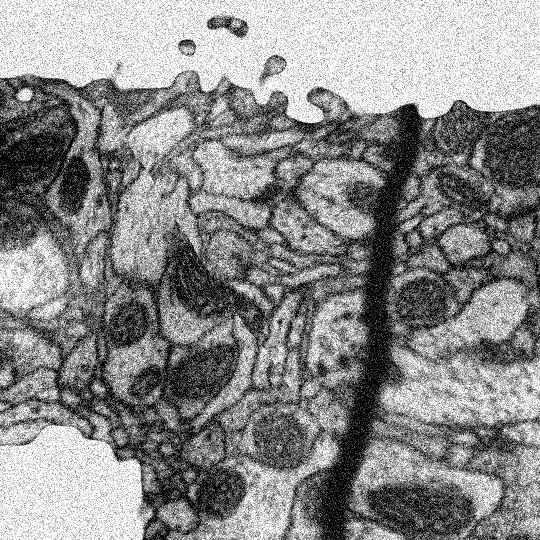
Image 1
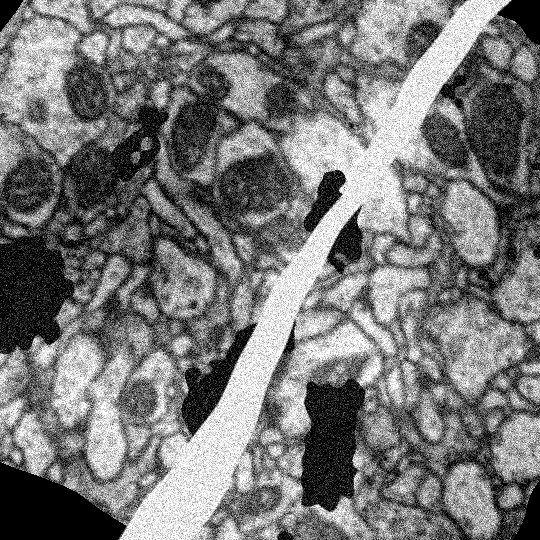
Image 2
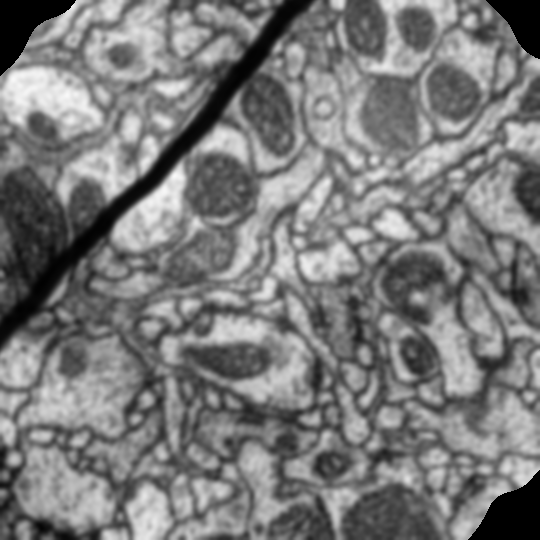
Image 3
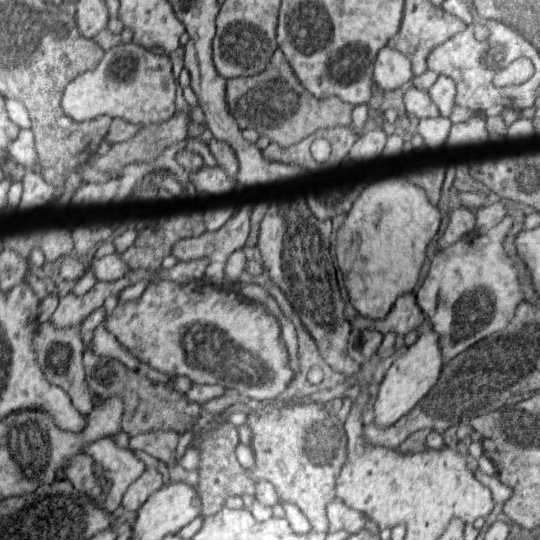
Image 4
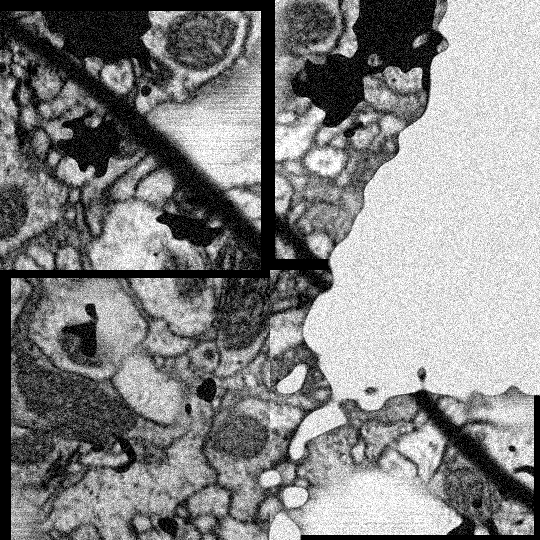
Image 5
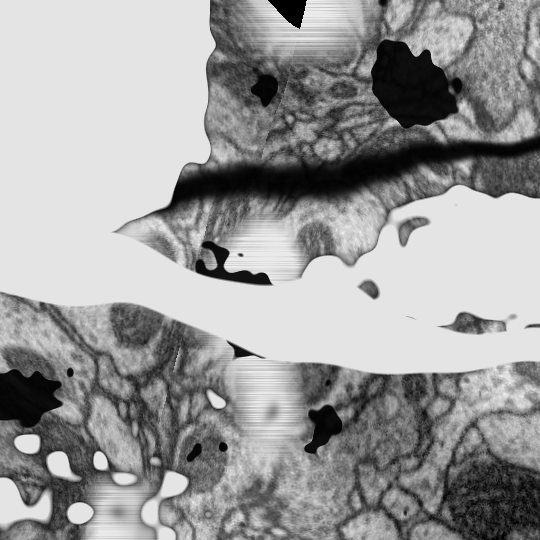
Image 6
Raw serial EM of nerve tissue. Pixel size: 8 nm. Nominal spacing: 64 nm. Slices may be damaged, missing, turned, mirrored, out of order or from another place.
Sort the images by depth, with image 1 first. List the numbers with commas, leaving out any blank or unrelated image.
1, 2, 3, 4, 5, 6

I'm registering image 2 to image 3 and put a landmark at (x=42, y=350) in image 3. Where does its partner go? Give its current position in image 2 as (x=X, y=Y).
(x=491, y=294)

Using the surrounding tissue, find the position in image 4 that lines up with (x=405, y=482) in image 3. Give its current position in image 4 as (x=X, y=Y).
(x=0, y=313)

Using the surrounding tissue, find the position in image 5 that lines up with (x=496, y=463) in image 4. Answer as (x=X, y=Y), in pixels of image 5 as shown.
(x=47, y=479)

